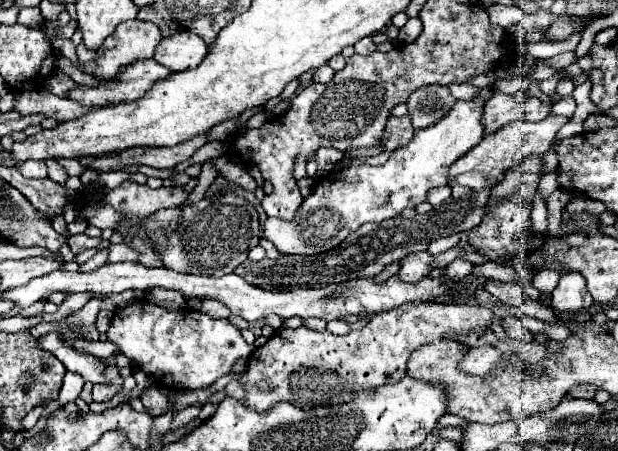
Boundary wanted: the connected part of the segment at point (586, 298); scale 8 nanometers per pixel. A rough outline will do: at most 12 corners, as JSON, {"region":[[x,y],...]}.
{"region":[[560,270],[552,308],[578,314],[592,306],[586,280]]}

